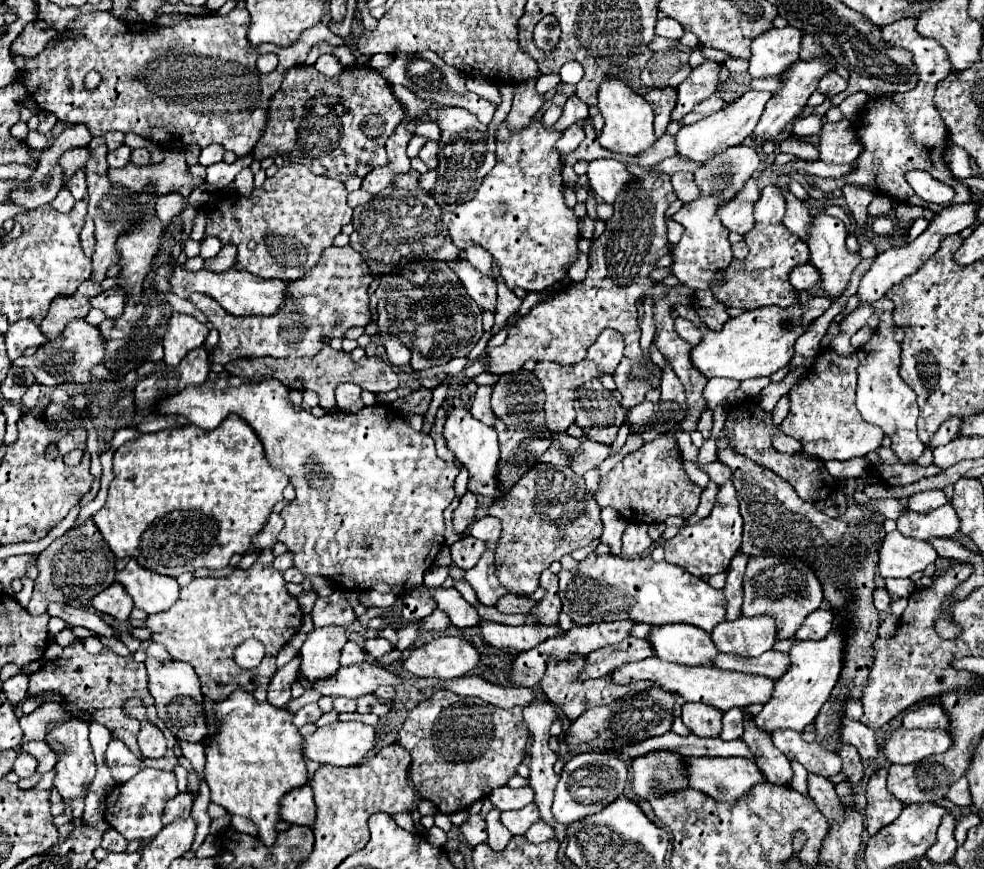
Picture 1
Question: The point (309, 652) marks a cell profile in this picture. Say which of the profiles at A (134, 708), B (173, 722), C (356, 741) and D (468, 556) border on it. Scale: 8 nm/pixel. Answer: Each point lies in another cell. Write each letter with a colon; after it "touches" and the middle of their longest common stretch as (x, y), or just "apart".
A: apart
B: apart
C: apart
D: apart

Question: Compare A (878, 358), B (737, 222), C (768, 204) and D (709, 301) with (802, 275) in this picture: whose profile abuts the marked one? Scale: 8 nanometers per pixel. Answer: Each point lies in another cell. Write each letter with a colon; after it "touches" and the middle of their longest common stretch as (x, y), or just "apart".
A: apart
B: apart
C: touches (790, 271)
D: apart

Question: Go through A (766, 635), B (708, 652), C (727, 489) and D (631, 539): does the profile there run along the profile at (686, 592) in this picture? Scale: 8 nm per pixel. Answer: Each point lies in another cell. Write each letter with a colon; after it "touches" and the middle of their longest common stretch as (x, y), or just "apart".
A: touches (716, 625)
B: touches (683, 623)
C: touches (682, 567)
D: touches (634, 557)

